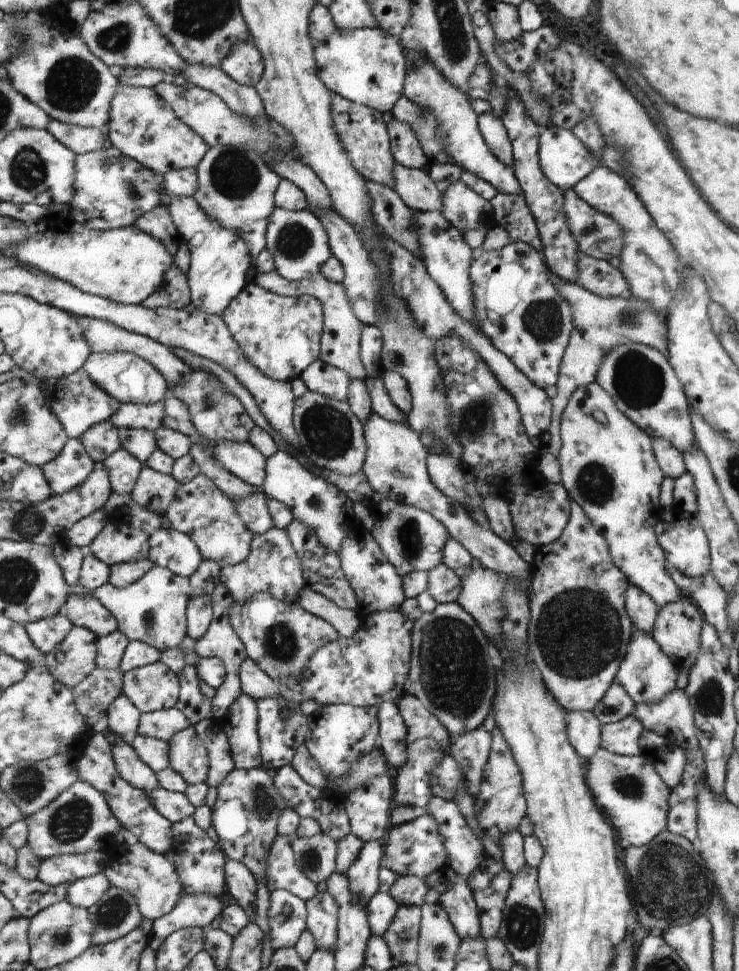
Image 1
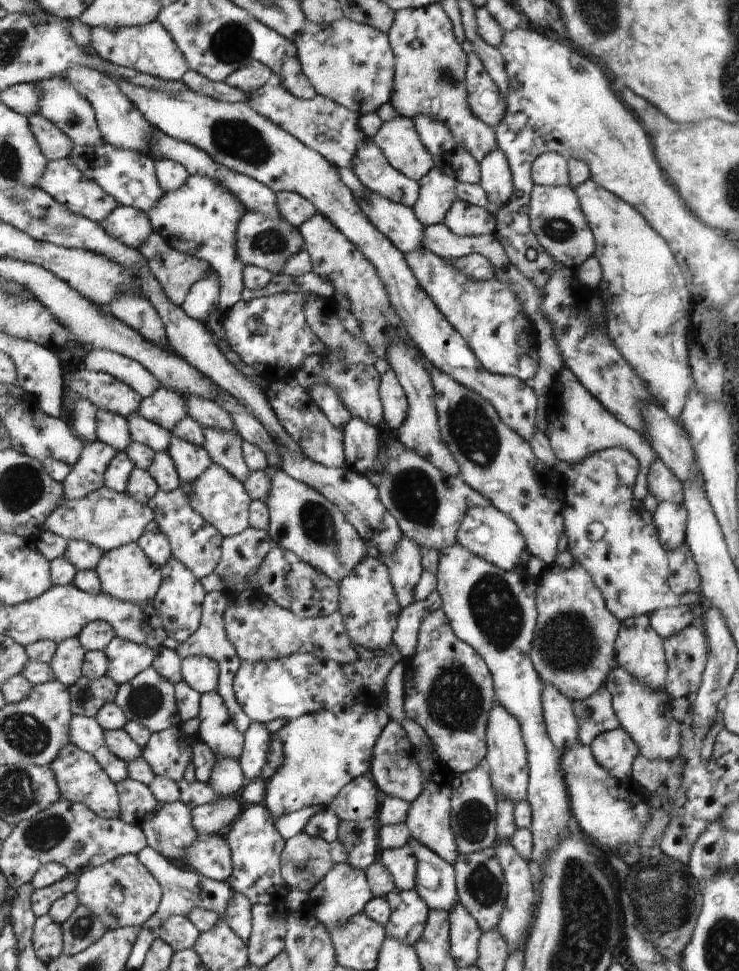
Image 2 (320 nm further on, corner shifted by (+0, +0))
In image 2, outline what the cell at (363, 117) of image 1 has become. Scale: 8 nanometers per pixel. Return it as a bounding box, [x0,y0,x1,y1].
[246,84,366,168]

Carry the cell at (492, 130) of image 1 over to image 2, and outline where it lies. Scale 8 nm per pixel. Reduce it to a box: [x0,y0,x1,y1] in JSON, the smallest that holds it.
[480,148,514,205]

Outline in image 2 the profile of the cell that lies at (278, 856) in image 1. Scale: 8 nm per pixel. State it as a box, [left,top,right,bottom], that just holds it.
[223,804,290,905]

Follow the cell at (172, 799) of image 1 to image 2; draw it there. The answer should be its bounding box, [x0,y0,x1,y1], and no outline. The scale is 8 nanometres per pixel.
[117,777,159,825]

